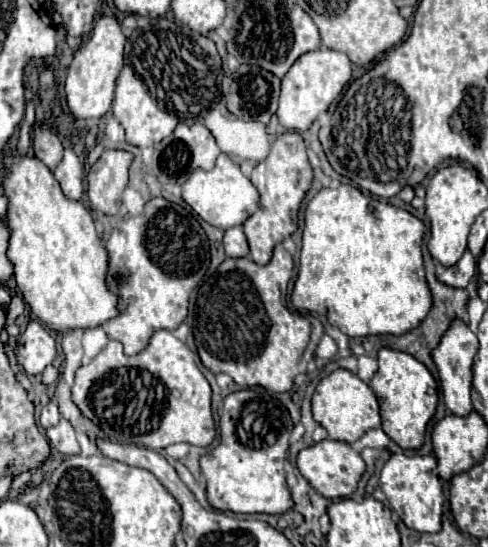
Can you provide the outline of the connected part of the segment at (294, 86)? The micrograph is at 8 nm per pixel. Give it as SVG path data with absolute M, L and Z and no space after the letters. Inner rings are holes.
M318 48L314 52L306 52L300 56L290 72L282 78L282 92L280 92L280 106L278 106L278 122L288 130L308 130L312 122L318 118L320 112L326 112L332 102L338 100L344 86L352 78L352 64L346 54L334 52L330 48Z

